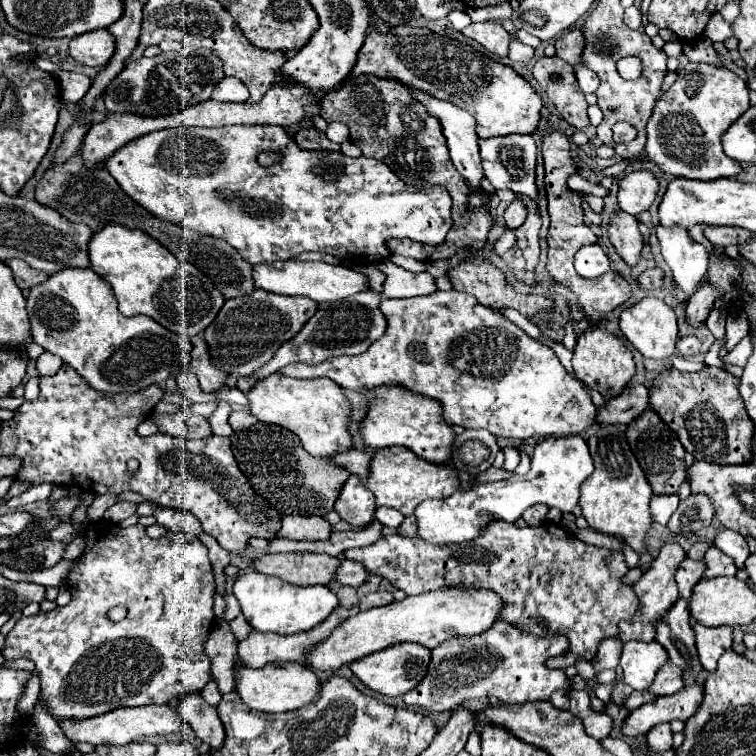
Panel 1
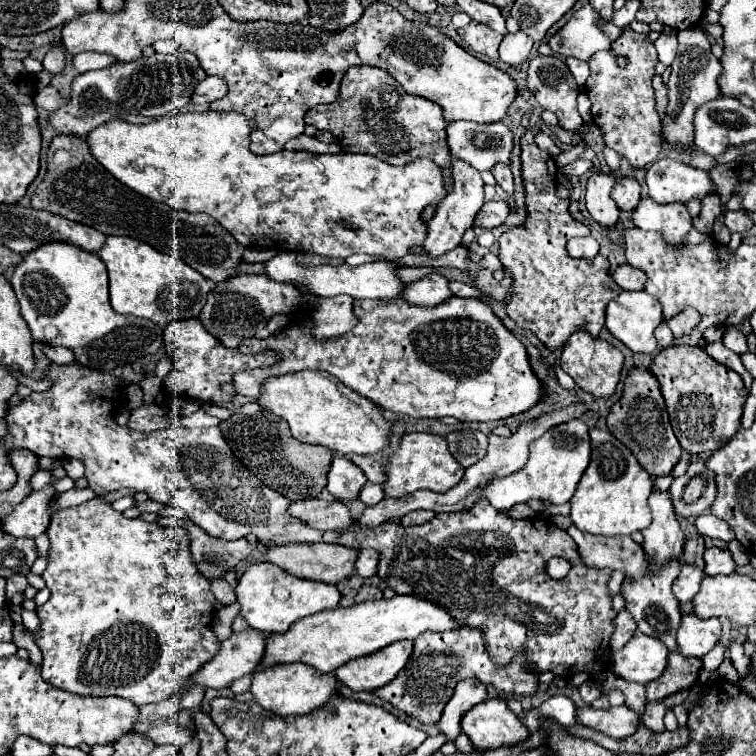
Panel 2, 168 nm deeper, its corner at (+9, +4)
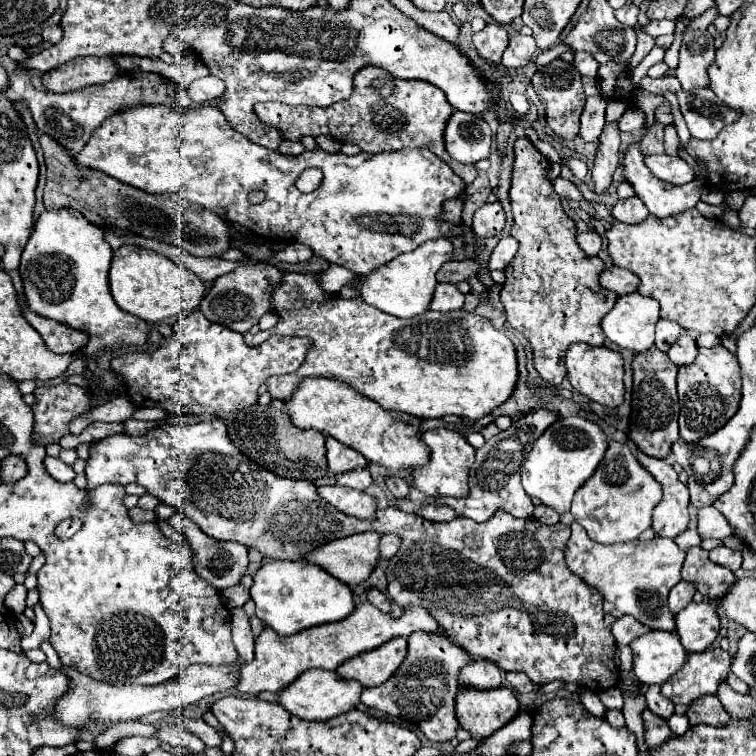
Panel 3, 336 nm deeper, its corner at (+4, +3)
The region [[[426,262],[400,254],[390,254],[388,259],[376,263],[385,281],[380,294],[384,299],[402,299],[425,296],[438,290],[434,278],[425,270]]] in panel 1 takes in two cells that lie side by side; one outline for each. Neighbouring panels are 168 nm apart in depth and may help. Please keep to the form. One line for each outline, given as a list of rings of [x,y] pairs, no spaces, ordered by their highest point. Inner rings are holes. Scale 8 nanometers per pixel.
[[[394,253],[388,256],[388,260],[390,260],[390,262],[393,262],[393,264],[396,264],[397,266],[400,266],[400,268],[407,270],[408,272],[417,274],[426,271],[426,262],[421,262],[421,260],[416,260],[416,258]]]
[[[382,260],[375,264],[379,272],[385,275],[380,294],[384,299],[402,299],[425,296],[438,290],[434,278],[428,272],[413,273],[400,268],[390,260]]]

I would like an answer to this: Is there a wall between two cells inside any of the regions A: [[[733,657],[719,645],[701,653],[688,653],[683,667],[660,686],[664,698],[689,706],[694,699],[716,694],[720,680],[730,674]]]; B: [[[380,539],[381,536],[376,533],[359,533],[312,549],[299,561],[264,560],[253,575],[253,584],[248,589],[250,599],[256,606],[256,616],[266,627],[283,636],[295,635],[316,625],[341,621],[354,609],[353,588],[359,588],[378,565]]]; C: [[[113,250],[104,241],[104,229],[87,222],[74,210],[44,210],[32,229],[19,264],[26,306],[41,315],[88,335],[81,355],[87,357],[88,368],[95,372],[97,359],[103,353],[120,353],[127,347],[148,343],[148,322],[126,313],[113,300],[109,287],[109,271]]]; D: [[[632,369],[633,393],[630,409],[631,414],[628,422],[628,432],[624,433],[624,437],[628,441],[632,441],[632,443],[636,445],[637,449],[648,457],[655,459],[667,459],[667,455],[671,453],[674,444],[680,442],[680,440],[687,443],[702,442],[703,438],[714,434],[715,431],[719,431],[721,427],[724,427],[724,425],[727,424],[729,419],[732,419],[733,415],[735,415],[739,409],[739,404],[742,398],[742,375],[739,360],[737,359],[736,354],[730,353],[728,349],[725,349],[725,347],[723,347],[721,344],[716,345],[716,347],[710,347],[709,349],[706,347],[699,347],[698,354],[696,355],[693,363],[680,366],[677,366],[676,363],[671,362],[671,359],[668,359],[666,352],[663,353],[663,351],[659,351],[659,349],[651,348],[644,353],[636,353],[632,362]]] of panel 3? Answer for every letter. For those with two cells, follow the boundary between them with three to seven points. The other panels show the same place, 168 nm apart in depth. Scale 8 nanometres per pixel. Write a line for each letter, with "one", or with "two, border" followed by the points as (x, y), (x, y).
A: one
B: two, border (302, 560), (304, 559), (320, 566), (335, 578), (353, 587)
C: one
D: two, border (678, 366), (675, 375), (675, 387), (679, 405), (677, 428), (680, 439)

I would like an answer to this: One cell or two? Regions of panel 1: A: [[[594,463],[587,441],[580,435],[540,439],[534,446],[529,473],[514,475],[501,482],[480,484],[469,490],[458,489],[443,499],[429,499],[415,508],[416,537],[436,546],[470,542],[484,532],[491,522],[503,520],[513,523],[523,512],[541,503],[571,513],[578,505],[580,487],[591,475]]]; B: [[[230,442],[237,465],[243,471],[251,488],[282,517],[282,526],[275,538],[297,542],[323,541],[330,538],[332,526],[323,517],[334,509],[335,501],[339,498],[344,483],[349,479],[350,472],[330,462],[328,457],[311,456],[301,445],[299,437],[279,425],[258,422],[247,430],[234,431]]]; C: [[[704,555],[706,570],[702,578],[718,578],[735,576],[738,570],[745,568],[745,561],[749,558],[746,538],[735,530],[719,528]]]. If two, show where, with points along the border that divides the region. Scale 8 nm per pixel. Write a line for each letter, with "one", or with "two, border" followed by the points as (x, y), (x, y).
A: one
B: two, border (282, 517), (290, 514), (302, 514), (318, 515), (322, 518)
C: two, border (711, 544), (714, 544), (726, 553), (737, 570)

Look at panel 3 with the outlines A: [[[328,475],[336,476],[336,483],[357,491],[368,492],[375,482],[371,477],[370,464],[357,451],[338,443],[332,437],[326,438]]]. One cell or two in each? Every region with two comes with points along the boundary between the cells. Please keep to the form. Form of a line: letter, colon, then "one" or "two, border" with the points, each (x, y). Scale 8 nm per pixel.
A: two, border (368, 468), (365, 467), (335, 475)

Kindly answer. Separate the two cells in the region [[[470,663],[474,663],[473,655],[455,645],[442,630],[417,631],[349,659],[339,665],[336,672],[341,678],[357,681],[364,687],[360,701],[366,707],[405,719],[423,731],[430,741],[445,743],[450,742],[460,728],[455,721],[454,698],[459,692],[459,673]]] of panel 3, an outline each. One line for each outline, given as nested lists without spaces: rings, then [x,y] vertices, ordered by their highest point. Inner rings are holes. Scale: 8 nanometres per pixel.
[[[442,630],[417,631],[406,639],[408,652],[401,666],[383,685],[364,688],[360,701],[368,708],[405,719],[423,731],[432,742],[450,742],[460,728],[454,710],[454,698],[459,692],[459,673],[463,667],[474,663],[474,657],[464,647],[455,645]]]
[[[406,638],[388,641],[378,650],[367,651],[358,658],[339,665],[337,674],[343,679],[357,681],[364,688],[383,685],[397,671],[408,652]]]

